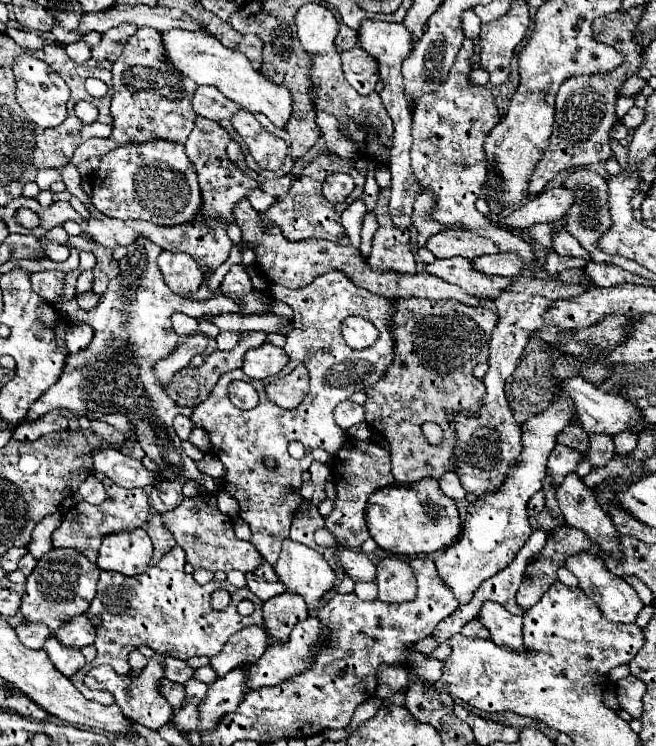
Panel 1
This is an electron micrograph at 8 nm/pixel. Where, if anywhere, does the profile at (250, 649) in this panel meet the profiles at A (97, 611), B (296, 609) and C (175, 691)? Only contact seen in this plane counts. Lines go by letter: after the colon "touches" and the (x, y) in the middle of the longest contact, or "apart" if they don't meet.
A: touches (232, 635)
B: touches (266, 634)
C: apart

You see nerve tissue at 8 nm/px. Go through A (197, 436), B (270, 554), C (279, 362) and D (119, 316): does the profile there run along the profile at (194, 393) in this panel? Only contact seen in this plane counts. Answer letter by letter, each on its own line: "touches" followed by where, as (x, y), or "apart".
A: apart
B: touches (214, 385)
C: touches (248, 351)
D: touches (173, 400)

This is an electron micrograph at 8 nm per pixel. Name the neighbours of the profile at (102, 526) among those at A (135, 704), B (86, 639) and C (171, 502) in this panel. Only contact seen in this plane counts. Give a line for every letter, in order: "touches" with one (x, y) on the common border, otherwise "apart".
A: apart
B: apart
C: touches (148, 501)

